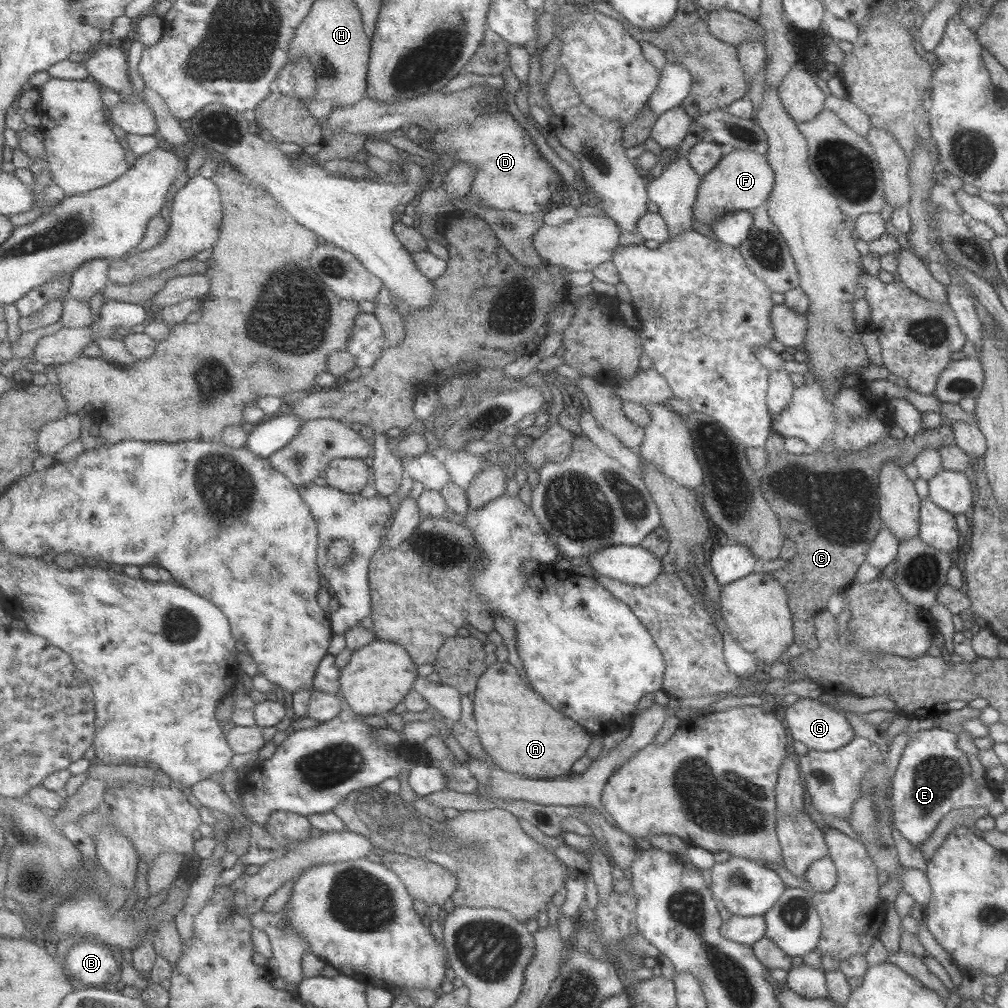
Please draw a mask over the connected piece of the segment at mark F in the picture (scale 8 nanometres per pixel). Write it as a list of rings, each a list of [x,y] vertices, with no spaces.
[[[737,150],[726,154],[716,167],[702,177],[702,184],[698,186],[693,217],[702,224],[713,226],[715,219],[720,219],[732,211],[753,210],[762,207],[770,198],[774,188],[775,173],[767,158],[759,153]]]

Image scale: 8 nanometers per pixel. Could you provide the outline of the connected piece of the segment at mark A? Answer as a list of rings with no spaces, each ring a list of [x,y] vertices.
[[[497,662],[489,666],[489,670],[482,676],[478,692],[476,692],[475,709],[478,719],[478,736],[494,761],[503,770],[514,773],[524,773],[538,779],[571,776],[574,764],[586,754],[592,733],[566,716],[552,704],[549,704],[520,674],[520,670],[510,662]]]

